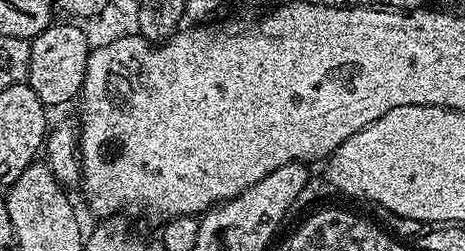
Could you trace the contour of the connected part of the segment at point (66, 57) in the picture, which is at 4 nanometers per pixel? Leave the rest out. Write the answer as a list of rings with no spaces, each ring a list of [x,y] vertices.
[[[57,21],[47,26],[37,38],[31,39],[30,48],[30,72],[27,84],[34,88],[38,100],[42,100],[45,108],[52,106],[64,106],[68,101],[75,99],[84,87],[86,76],[86,64],[90,53],[88,38],[71,21]]]

